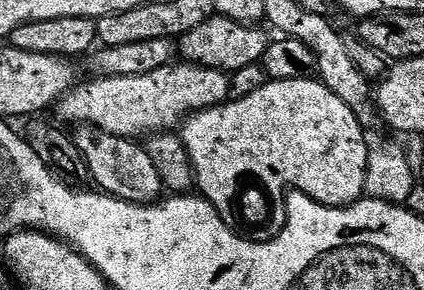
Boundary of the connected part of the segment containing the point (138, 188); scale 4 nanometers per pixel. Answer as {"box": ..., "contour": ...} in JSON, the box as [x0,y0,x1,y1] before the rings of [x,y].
{"box":[71,123,163,203],"contour":[[[81,123],[74,129],[77,130],[72,130],[71,136],[75,147],[81,153],[84,168],[93,176],[93,181],[97,184],[94,186],[100,192],[111,197],[118,197],[121,201],[138,203],[153,203],[162,196],[163,186],[159,172],[155,171],[155,166],[151,163],[144,144],[108,133],[94,125]]]}

